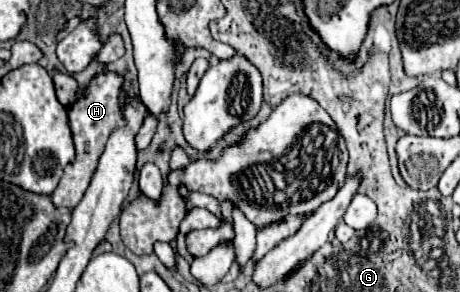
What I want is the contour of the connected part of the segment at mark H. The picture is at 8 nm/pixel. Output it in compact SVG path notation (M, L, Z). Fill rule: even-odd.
M105 70L101 74L95 74L89 86L83 88L81 96L73 104L67 106L69 128L71 128L71 136L75 144L75 160L65 168L65 174L53 192L55 206L67 206L67 208L77 206L77 202L83 198L97 170L97 164L99 164L99 158L103 154L103 146L107 144L109 134L127 124L127 120L123 118L123 102L121 102L123 84L125 84L125 78L121 74Z

